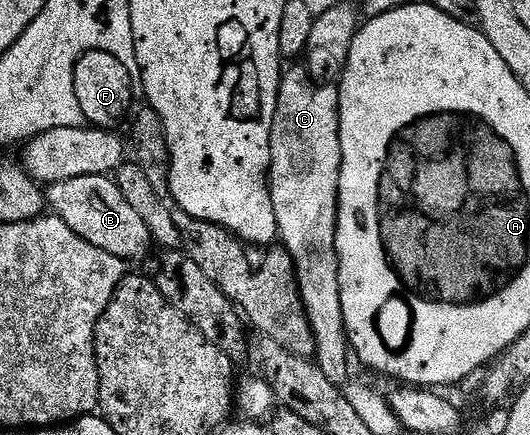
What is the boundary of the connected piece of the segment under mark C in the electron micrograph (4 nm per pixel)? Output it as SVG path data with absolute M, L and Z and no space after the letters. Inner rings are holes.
M304 66L287 70L280 78L277 111L274 112L273 131L270 133L271 168L269 184L273 211L277 215L277 227L282 248L295 261L295 274L299 293L307 307L307 317L315 330L315 362L333 384L348 384L347 357L349 342L343 328L341 295L339 294L339 256L335 250L335 232L339 222L339 172L341 155L341 127L339 126L339 90L332 85L315 85L316 78Z

